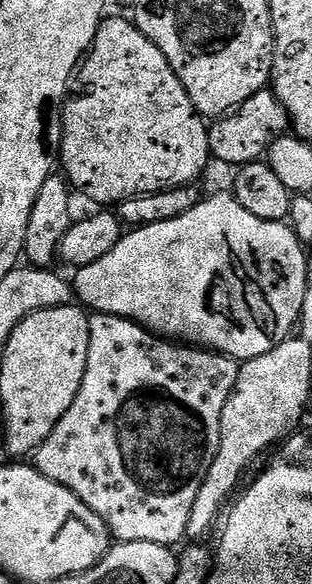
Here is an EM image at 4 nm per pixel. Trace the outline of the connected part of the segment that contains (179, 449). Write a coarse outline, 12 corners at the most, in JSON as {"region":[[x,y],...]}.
{"region":[[94,312],[35,468],[176,546],[238,362]]}

